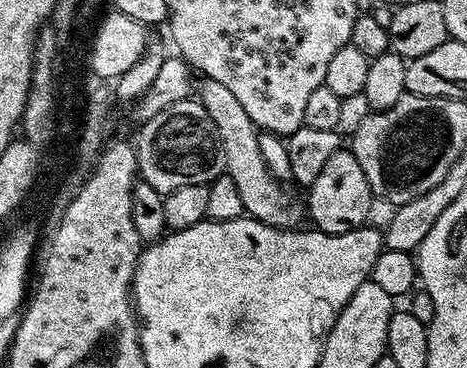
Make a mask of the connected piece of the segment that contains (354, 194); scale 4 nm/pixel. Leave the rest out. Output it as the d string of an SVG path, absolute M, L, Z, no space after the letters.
M342 147L334 153L310 186L308 186L308 217L313 228L320 233L343 233L358 229L367 224L370 218L370 201L372 194L368 179L364 179L364 171L360 171L360 163L356 163L353 152Z

